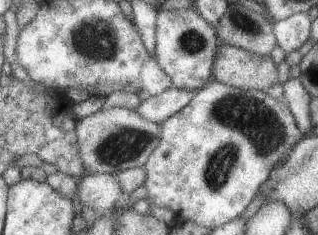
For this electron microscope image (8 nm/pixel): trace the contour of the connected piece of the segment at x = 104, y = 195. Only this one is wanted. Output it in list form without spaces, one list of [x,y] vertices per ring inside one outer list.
[[[86,173],[77,183],[76,193],[81,205],[91,208],[96,214],[111,211],[119,202],[118,197],[120,196],[121,188],[112,174]]]

